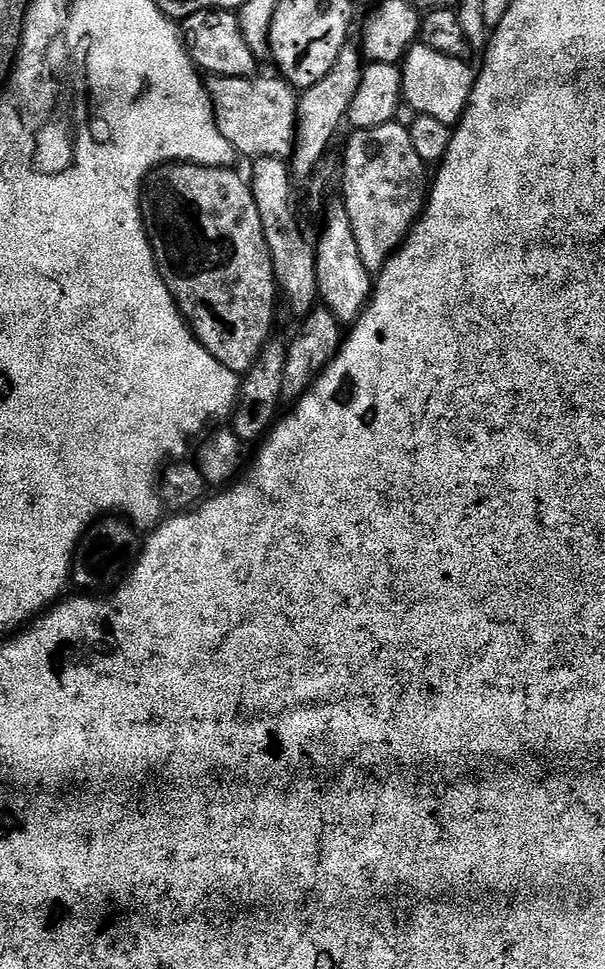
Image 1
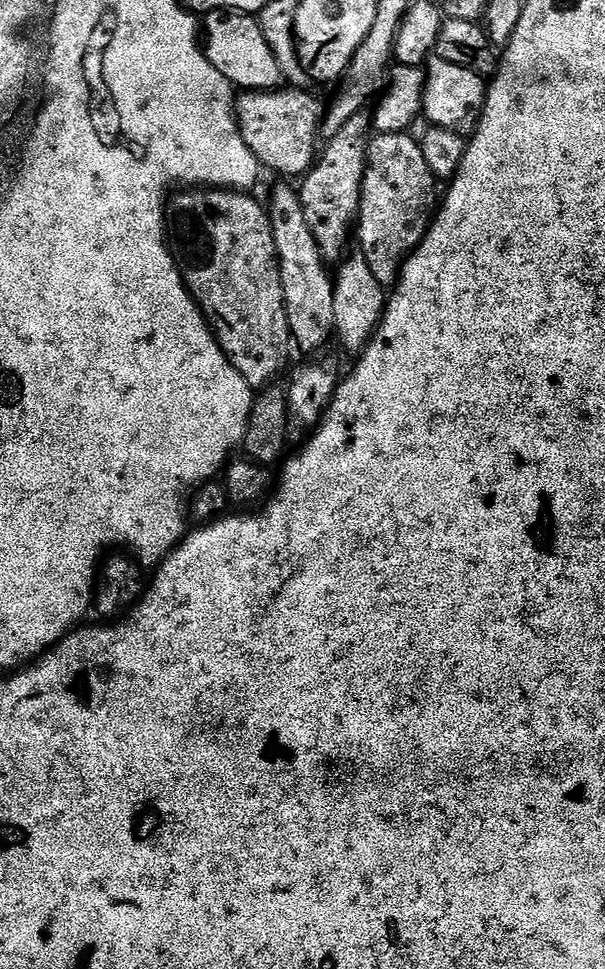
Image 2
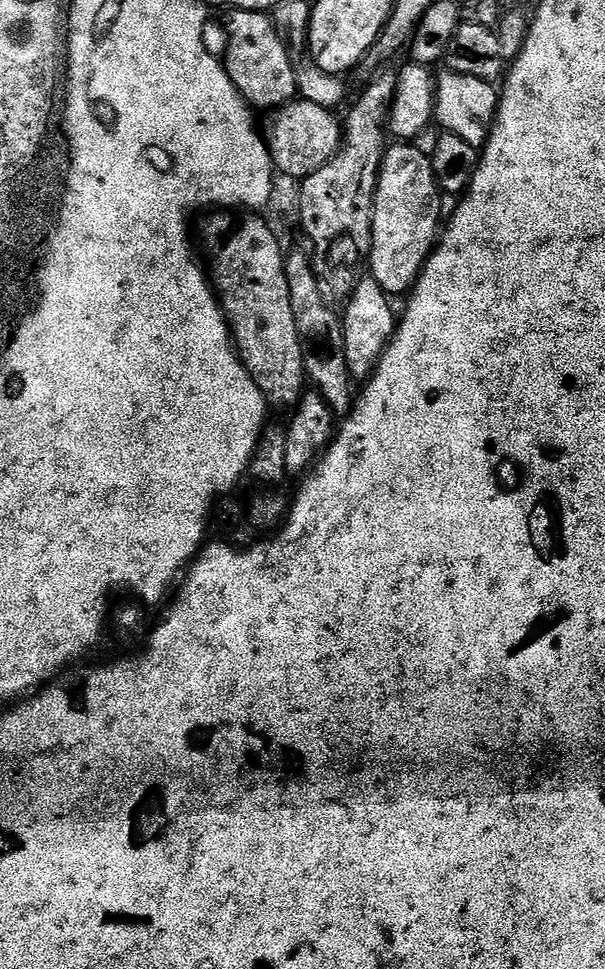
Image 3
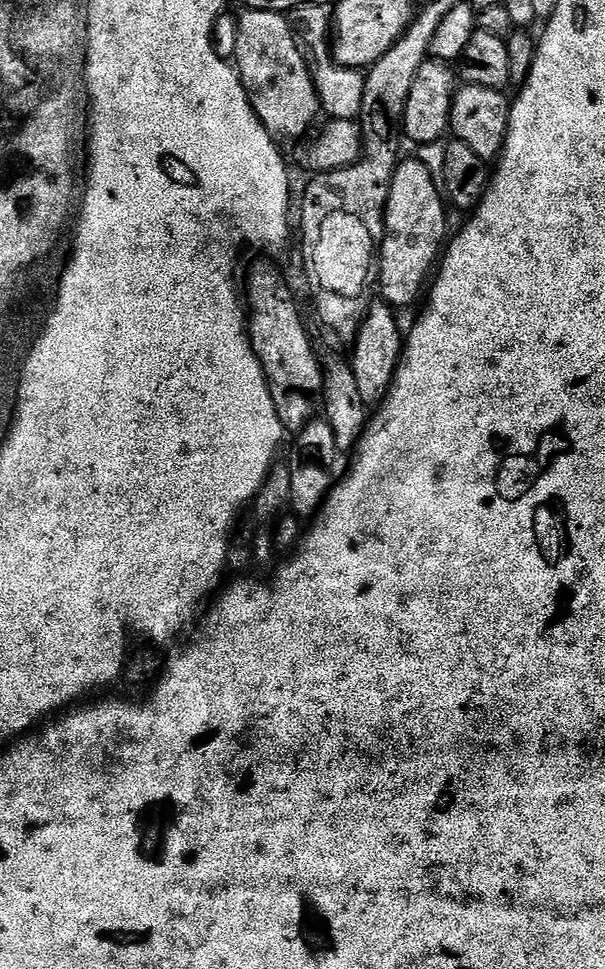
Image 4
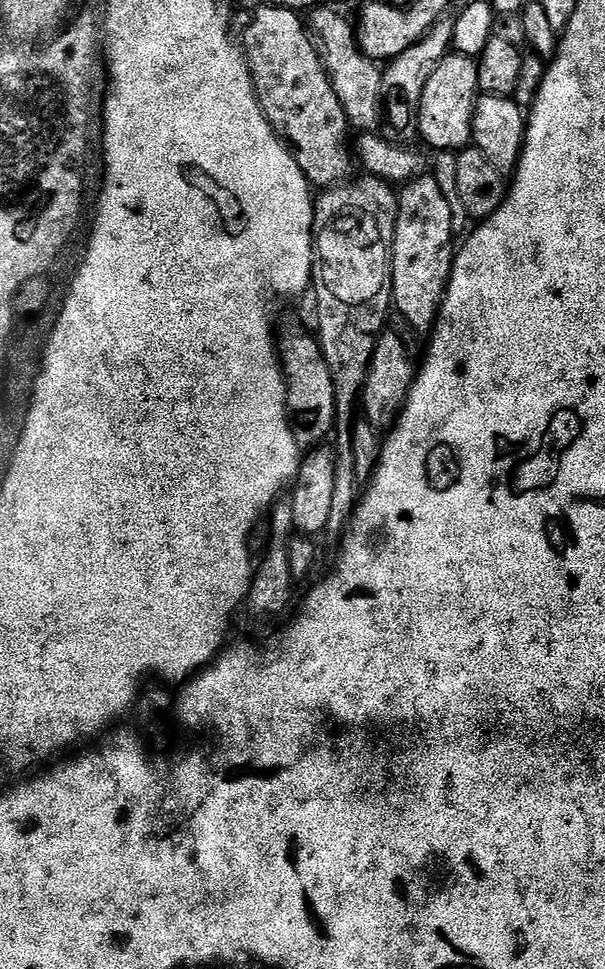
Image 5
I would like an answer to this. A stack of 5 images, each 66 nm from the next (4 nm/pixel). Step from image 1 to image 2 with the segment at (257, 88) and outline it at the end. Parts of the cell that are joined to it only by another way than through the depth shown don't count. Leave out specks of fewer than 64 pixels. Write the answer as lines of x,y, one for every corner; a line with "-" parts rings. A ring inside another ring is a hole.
286,88
270,92
245,91
237,97
234,107
240,133
261,167
300,178
307,175
318,156
324,104
304,90

